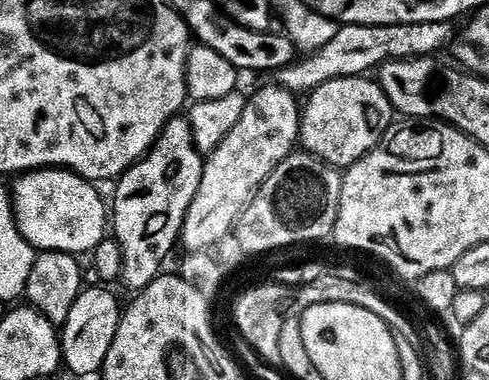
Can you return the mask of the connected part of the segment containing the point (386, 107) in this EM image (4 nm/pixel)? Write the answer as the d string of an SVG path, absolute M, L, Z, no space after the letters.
M356 75L343 77L335 81L327 81L327 85L319 85L319 89L308 92L309 104L304 104L301 112L301 137L300 146L316 159L321 159L326 165L338 169L347 169L369 155L381 144L381 139L386 131L395 122L395 112L387 93L383 93L380 82L372 78Z

